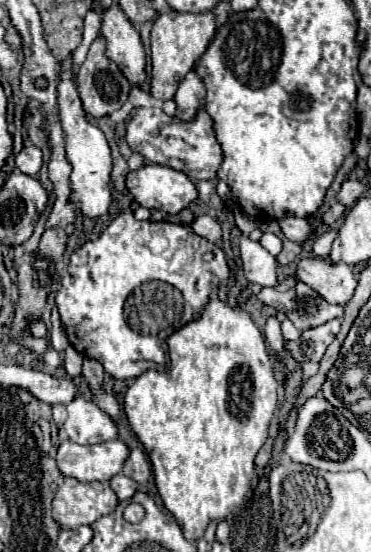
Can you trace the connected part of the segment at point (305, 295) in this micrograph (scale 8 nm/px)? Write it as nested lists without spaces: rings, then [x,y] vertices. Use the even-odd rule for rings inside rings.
[[[297,282],[287,292],[277,292],[275,288],[263,288],[259,300],[285,316],[295,324],[297,330],[307,330],[321,326],[343,314],[343,306],[323,304],[323,298],[305,282]]]

